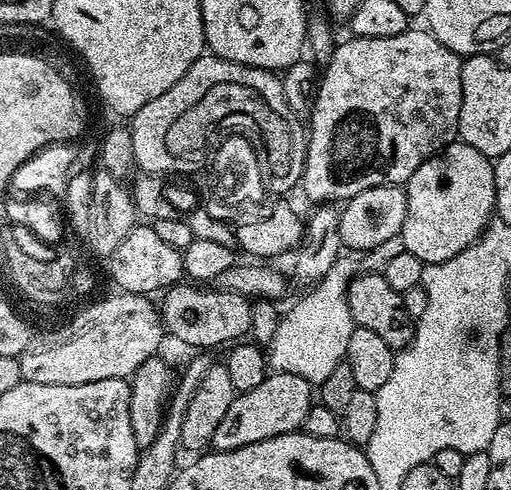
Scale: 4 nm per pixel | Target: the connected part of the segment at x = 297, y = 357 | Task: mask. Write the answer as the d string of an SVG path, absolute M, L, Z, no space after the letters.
M346 255L340 256L335 264L329 267L318 284L314 286L316 289L305 294L287 314L284 312L280 316L276 334L273 335L270 346L266 350L268 366L274 372L301 375L301 379L318 383L324 381L337 366L344 364L349 337L356 327L347 302L347 284L356 272L354 269L355 261L353 258L346 257Z

